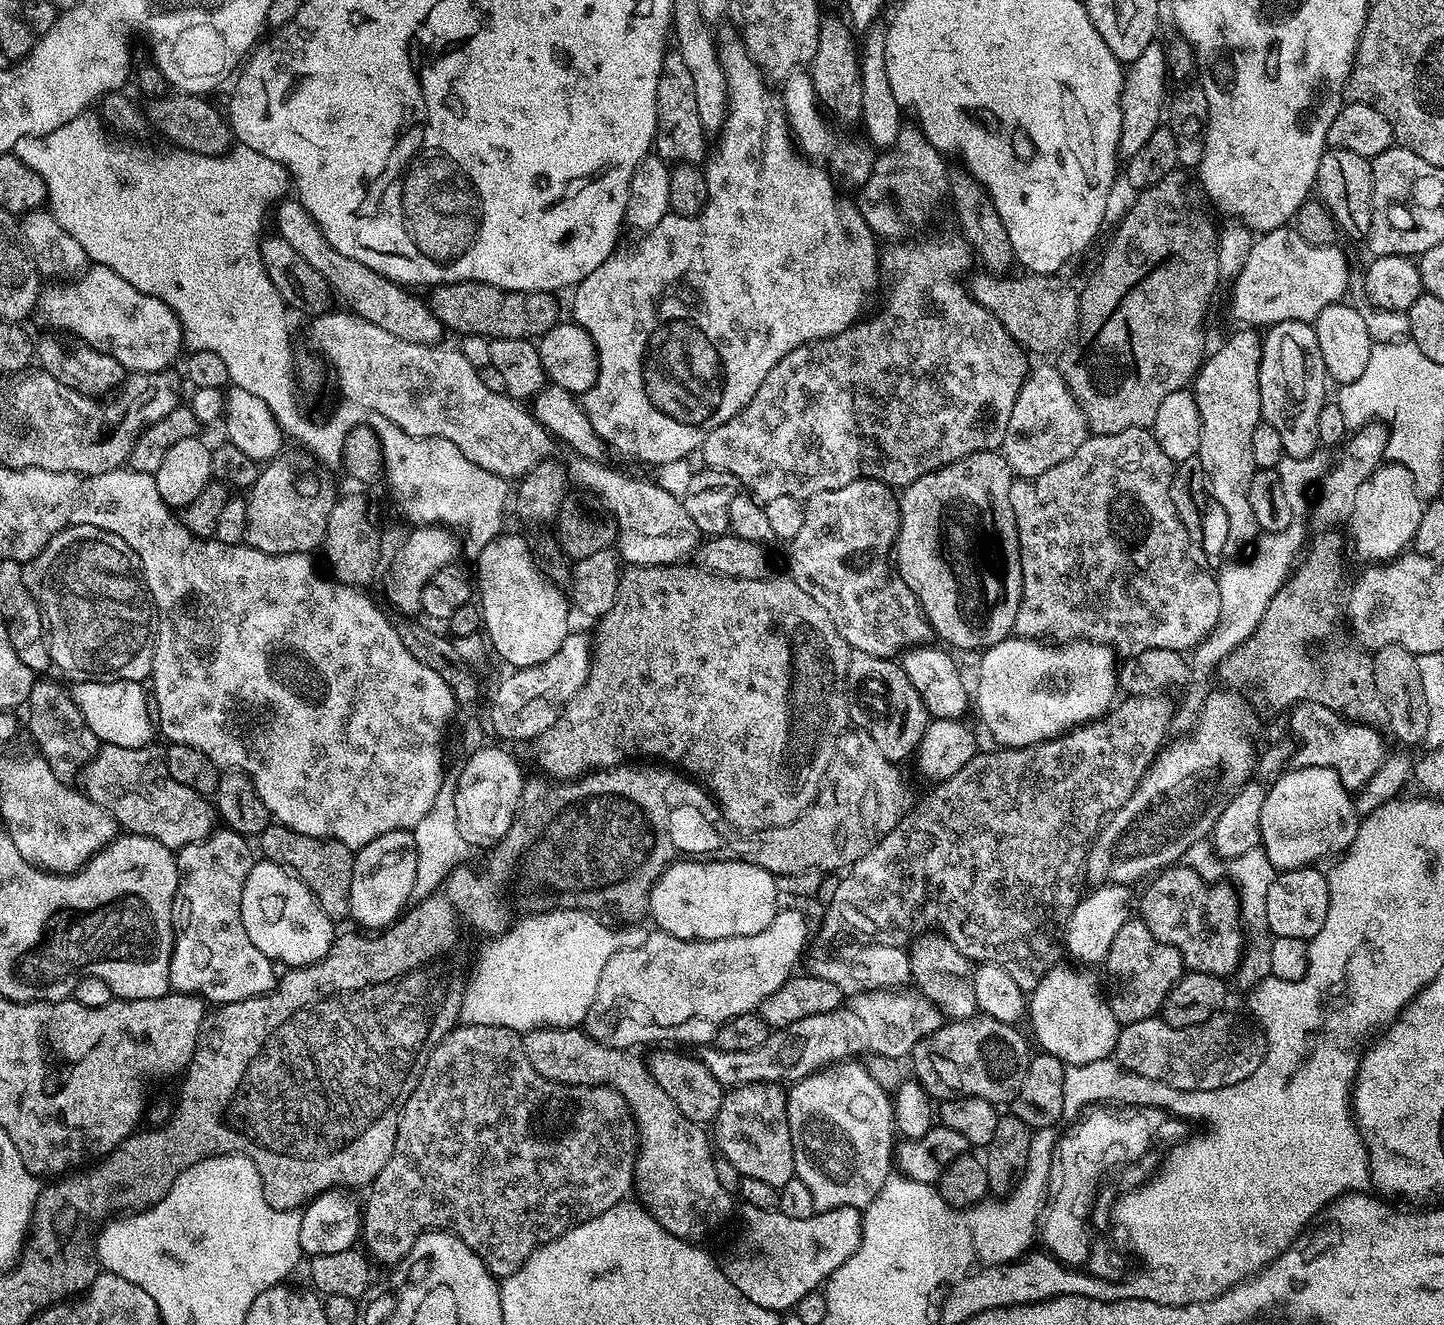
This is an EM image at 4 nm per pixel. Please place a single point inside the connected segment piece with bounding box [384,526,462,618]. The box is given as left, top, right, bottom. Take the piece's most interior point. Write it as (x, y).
(428, 548)

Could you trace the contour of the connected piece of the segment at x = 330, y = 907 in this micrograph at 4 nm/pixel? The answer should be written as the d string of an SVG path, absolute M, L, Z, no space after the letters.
M275 822L269 823L266 831L261 832L258 837L258 852L265 860L272 860L275 864L281 864L283 868L300 879L302 883L309 888L322 910L334 922L349 919L348 911L350 910L350 882L354 878L354 852L353 849L342 846L342 842L337 840L319 840L306 834L298 834L290 830L284 824Z

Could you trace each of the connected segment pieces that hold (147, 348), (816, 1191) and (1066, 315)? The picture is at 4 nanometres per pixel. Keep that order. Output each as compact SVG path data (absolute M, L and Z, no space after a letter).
M101 267L96 271L100 276L92 271L96 270L85 271L71 282L45 287L38 297L38 316L40 312L41 318L52 327L49 329L69 332L80 339L77 341L81 345L118 358L129 373L163 372L172 366L184 344L184 331L170 306L150 294L142 294L142 290L130 286L114 270Z
M836 1062L831 1066L825 1066L815 1072L811 1072L809 1076L804 1076L801 1080L795 1081L787 1089L786 1107L788 1109L788 1125L792 1128L792 1153L794 1154L794 1166L796 1167L794 1176L795 1179L806 1182L810 1194L814 1194L814 1202L817 1209L821 1212L829 1212L835 1208L859 1208L863 1210L868 1207L870 1202L874 1202L878 1190L882 1190L886 1178L894 1168L894 1143L892 1144L892 1136L895 1137L897 1135L897 1129L896 1118L893 1112L893 1097L889 1093L884 1092L882 1086L878 1086L878 1082L874 1082L874 1078L870 1078L870 1074L864 1069L863 1063Z
M978 272L966 287L969 295L982 305L988 312L992 312L1002 322L1004 328L1018 344L1027 351L1038 354L1048 352L1057 353L1069 343L1079 327L1080 320L1080 297L1079 291L1074 290L1069 282L1057 273L1033 273L1026 274L1024 278L1010 278L1011 276L999 276L993 273Z

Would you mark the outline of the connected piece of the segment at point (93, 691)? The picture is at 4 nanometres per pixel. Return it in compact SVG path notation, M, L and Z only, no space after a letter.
M81 680L75 685L74 695L76 705L84 715L86 726L95 734L101 744L147 748L153 743L154 712L150 707L149 693L144 692L141 681L86 682Z

